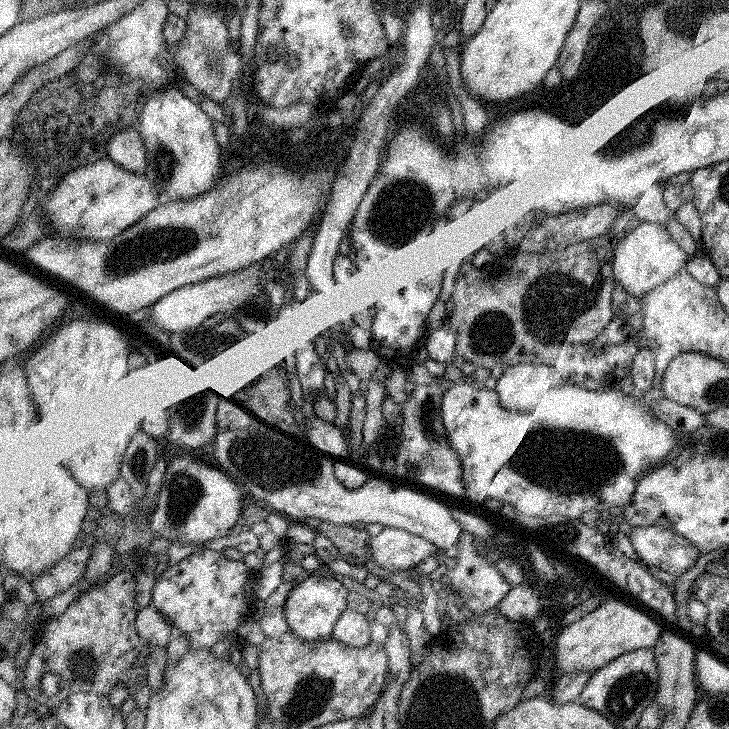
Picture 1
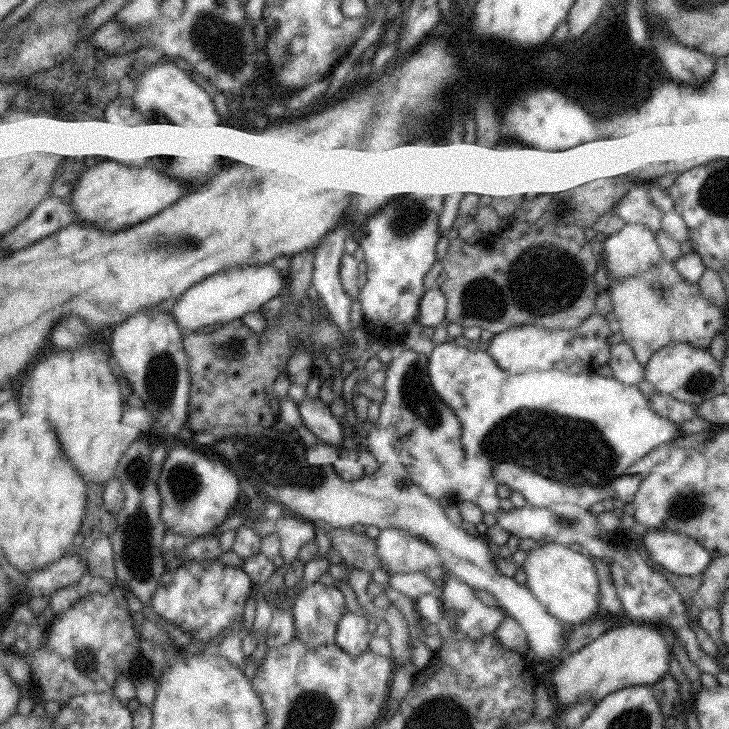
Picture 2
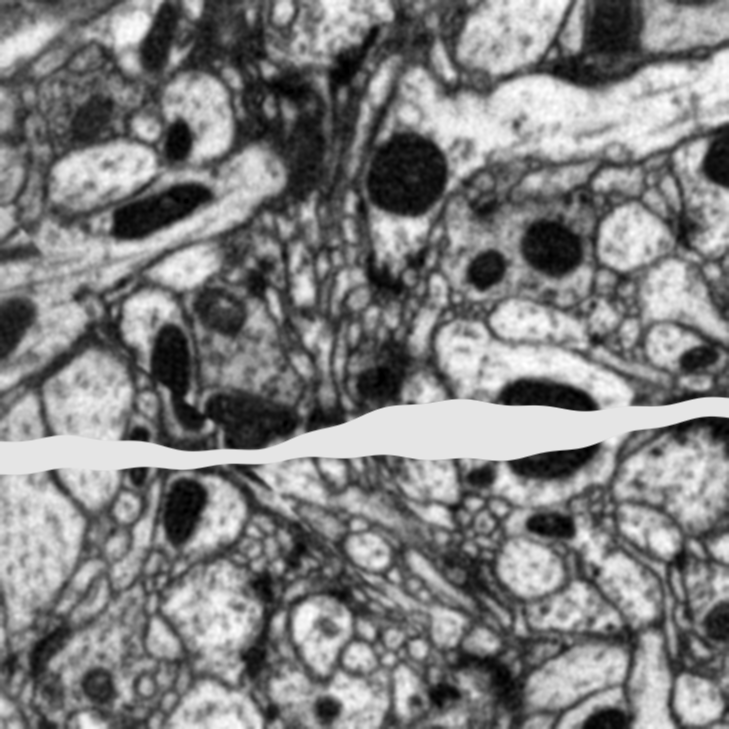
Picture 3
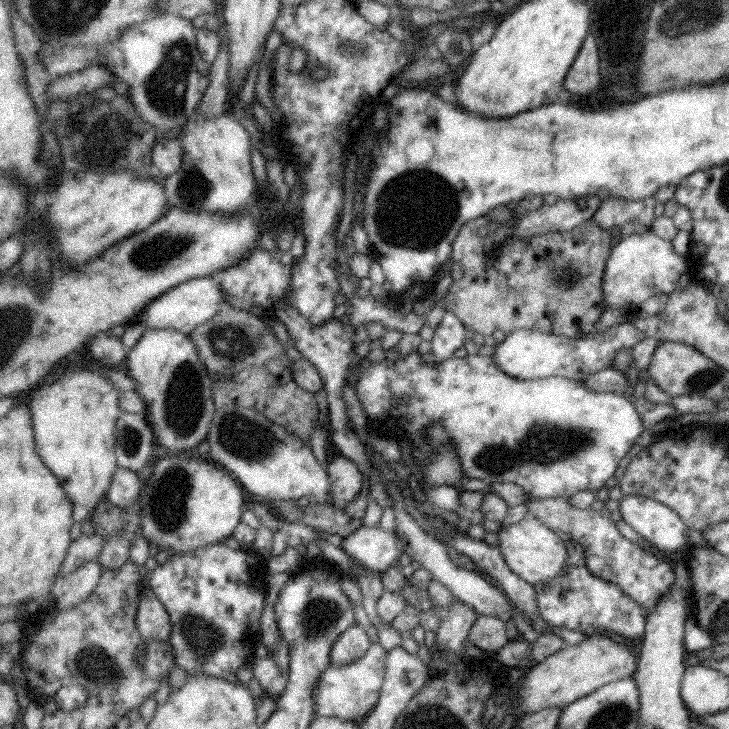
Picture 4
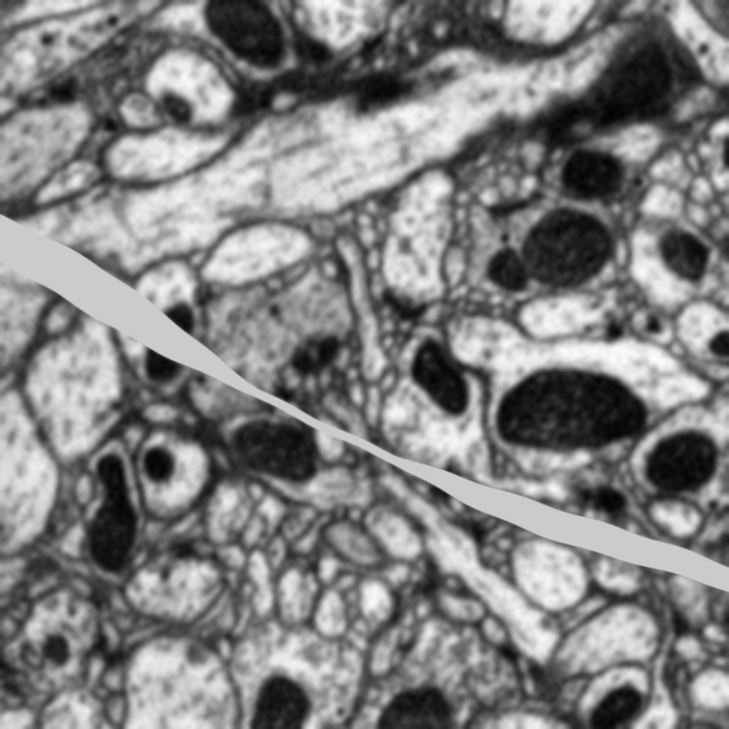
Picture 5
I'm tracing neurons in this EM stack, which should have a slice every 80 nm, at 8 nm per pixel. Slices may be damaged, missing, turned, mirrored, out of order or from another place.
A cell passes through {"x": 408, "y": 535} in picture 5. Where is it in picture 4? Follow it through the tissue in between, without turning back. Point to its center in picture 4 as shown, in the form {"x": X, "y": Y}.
{"x": 372, "y": 547}

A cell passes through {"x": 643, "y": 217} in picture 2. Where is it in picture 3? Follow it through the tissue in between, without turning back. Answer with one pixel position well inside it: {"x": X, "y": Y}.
{"x": 630, "y": 180}

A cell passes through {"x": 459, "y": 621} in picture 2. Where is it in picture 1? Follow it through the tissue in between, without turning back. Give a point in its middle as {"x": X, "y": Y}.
{"x": 484, "y": 589}

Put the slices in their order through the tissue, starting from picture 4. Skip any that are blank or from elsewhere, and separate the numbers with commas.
4, 3, 1, 2, 5

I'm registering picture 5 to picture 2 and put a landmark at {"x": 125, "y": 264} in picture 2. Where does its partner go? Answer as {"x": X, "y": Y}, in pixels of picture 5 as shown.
{"x": 146, "y": 229}

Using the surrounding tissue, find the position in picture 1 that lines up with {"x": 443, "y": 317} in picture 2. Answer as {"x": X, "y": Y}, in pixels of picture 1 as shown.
{"x": 452, "y": 347}

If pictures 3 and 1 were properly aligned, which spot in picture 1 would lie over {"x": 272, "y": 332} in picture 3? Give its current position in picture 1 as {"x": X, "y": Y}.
{"x": 283, "y": 396}

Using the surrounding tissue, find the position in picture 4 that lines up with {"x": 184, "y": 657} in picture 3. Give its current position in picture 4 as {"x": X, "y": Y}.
{"x": 174, "y": 635}

